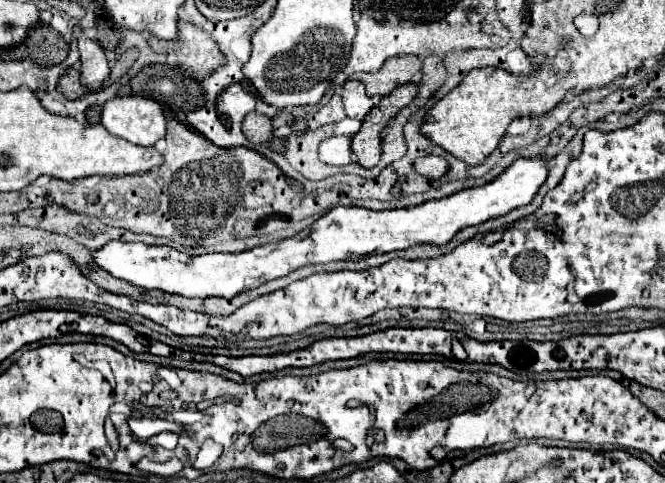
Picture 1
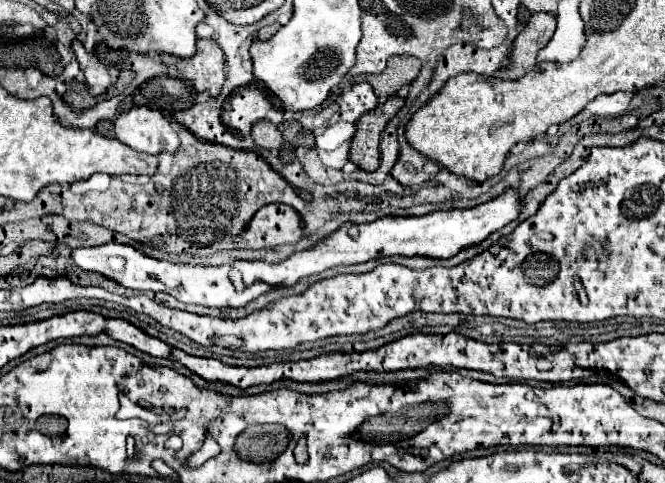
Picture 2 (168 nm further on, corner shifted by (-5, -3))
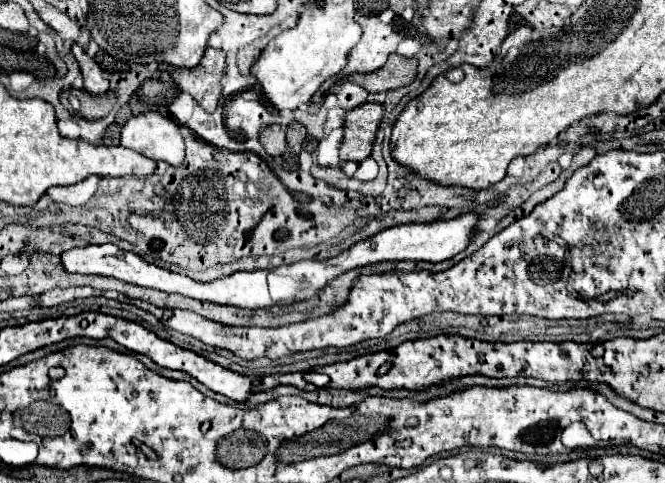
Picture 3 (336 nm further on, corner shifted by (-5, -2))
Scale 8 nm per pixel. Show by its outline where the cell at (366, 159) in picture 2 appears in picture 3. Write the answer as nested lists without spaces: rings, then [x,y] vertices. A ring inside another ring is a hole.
[[[364,103],[346,113],[340,161],[360,163],[370,155],[382,115],[384,107],[380,103]]]

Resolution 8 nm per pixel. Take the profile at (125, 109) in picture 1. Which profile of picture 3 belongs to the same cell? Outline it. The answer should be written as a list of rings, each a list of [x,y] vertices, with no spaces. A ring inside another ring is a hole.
[[[156,111],[130,117],[122,127],[120,145],[174,167],[184,161],[184,139],[180,135],[180,125]]]

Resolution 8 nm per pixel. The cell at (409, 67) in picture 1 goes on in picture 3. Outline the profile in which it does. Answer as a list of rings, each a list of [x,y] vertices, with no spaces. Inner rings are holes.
[[[392,53],[384,67],[372,73],[352,73],[346,79],[358,83],[368,93],[382,93],[398,87],[406,87],[416,79],[416,59],[406,59],[398,53]]]

